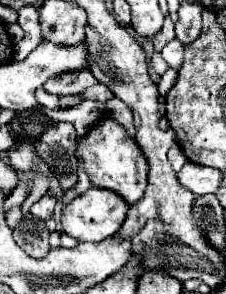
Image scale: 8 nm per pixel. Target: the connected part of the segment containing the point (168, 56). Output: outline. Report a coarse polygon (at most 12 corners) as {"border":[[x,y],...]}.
{"border":[[178,39],[162,49],[164,61],[178,69],[182,63],[182,45]]}

